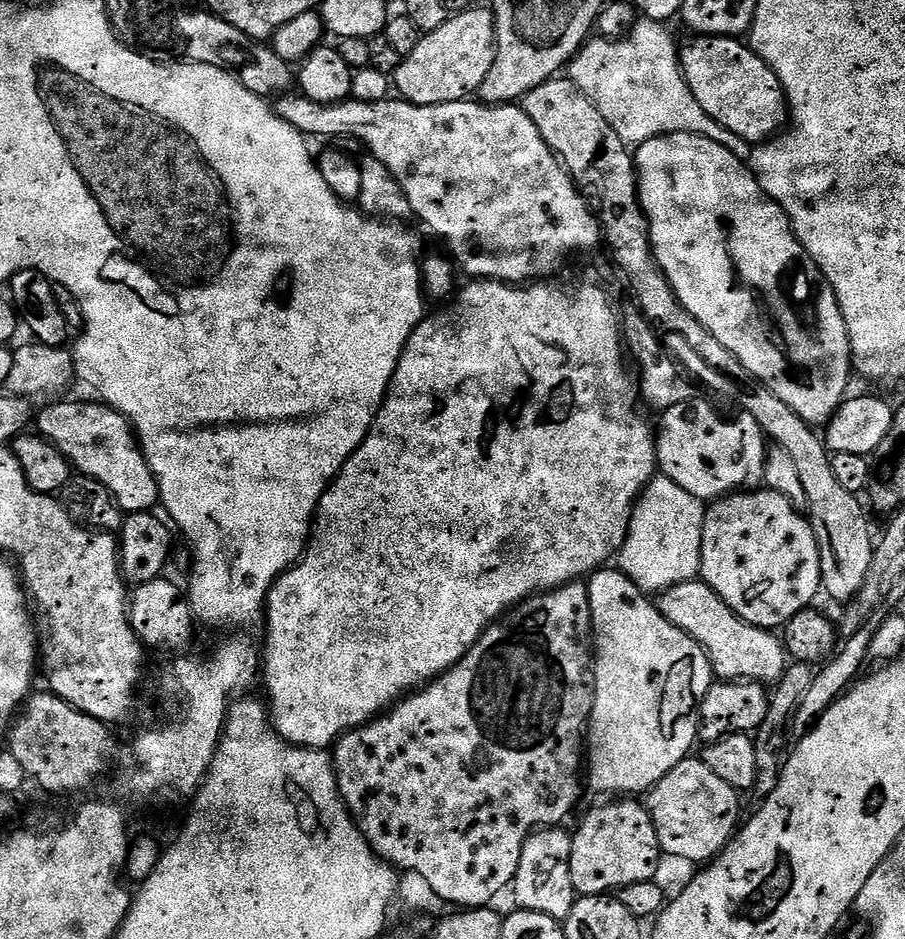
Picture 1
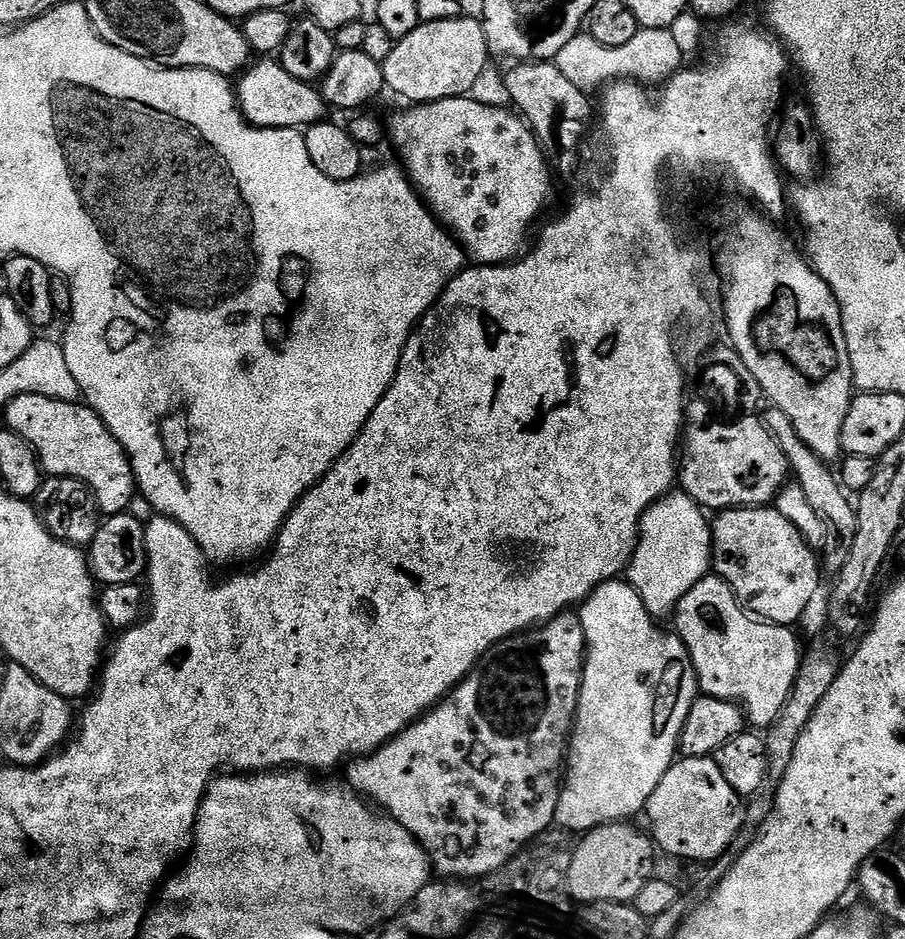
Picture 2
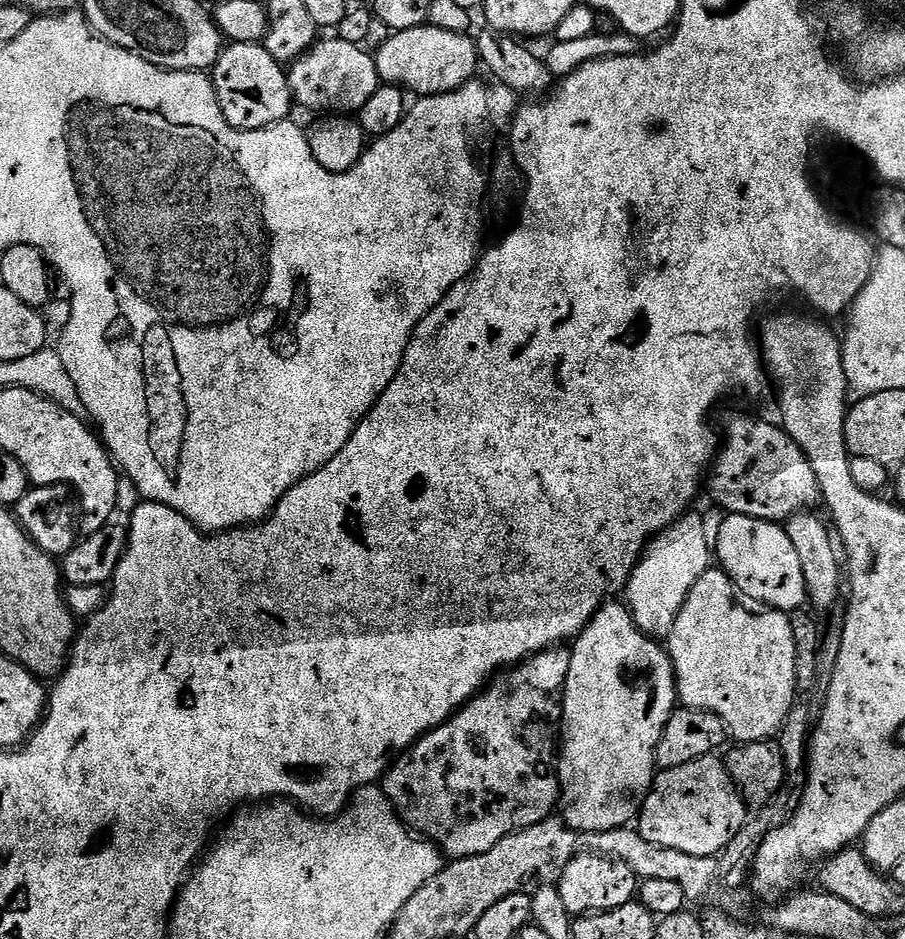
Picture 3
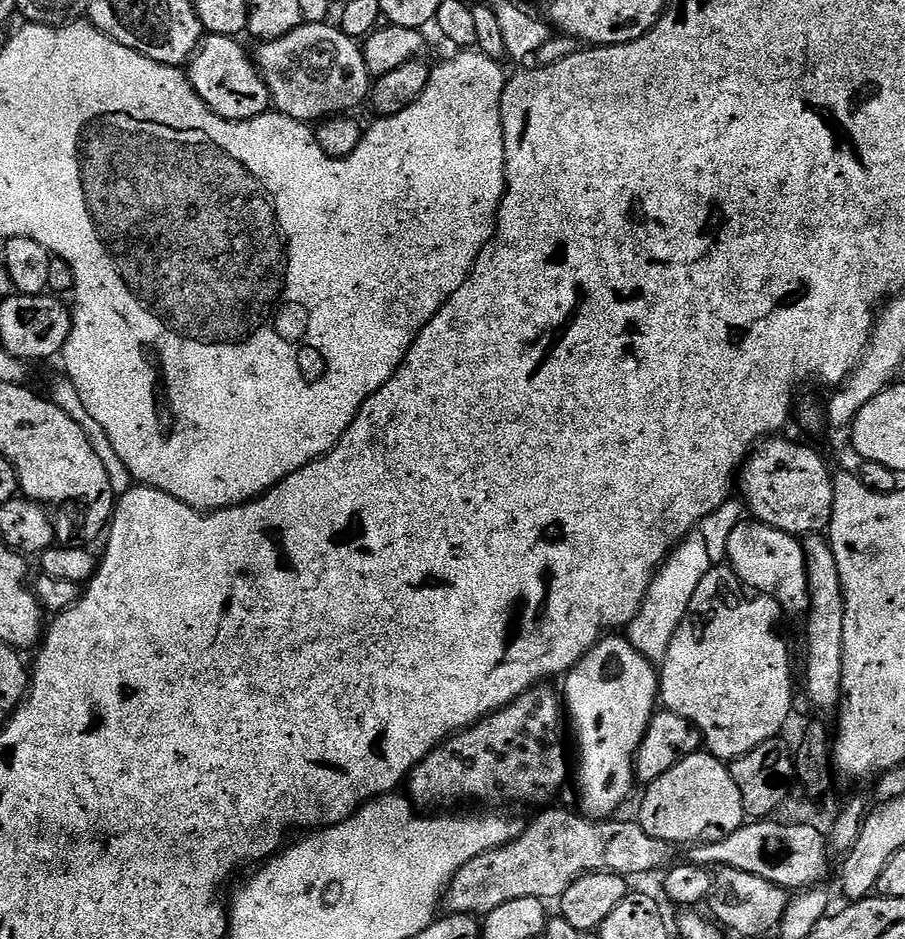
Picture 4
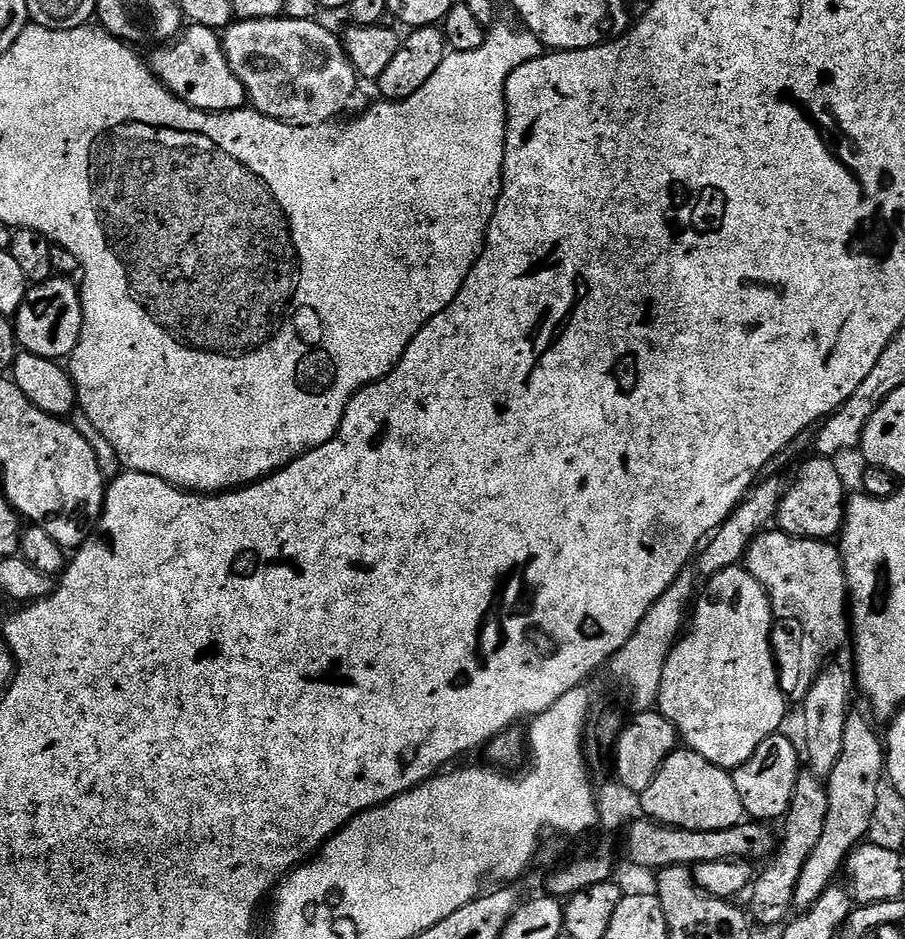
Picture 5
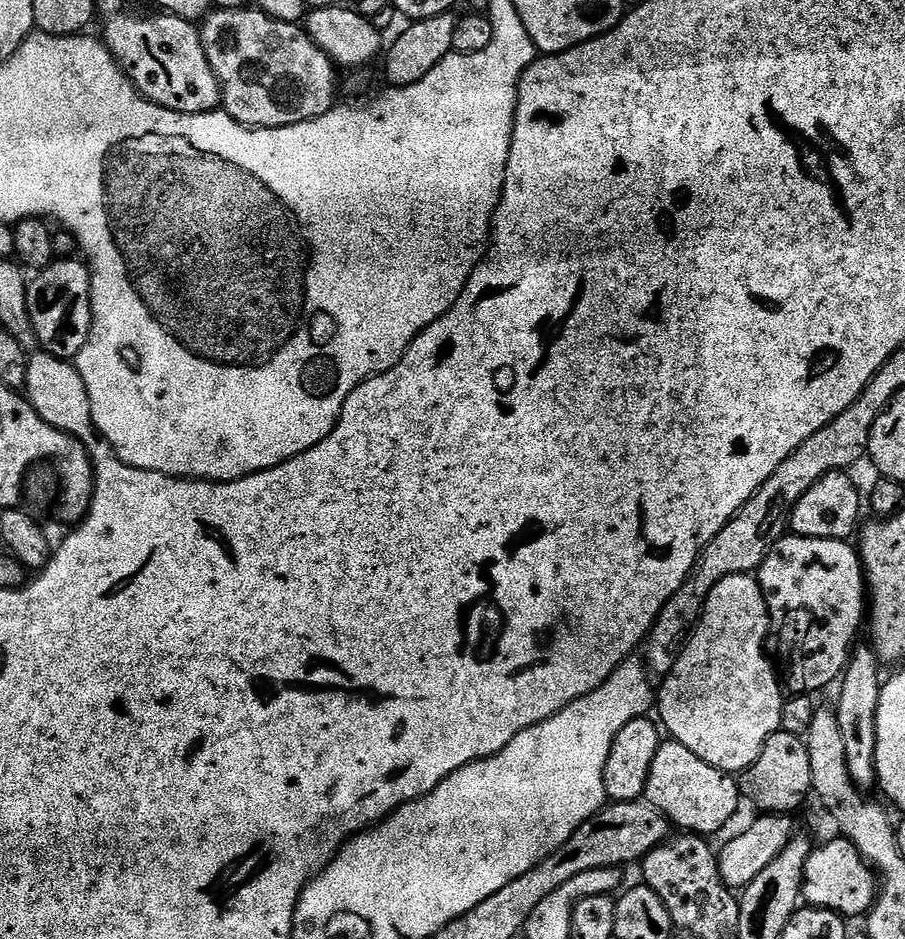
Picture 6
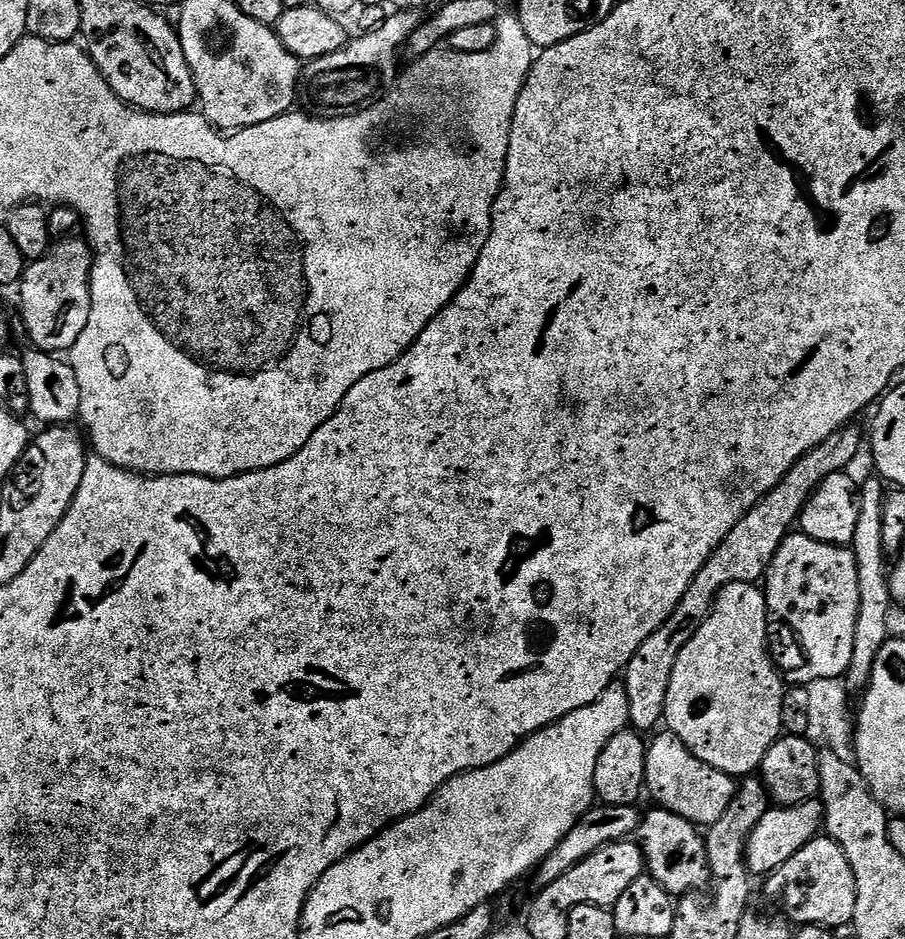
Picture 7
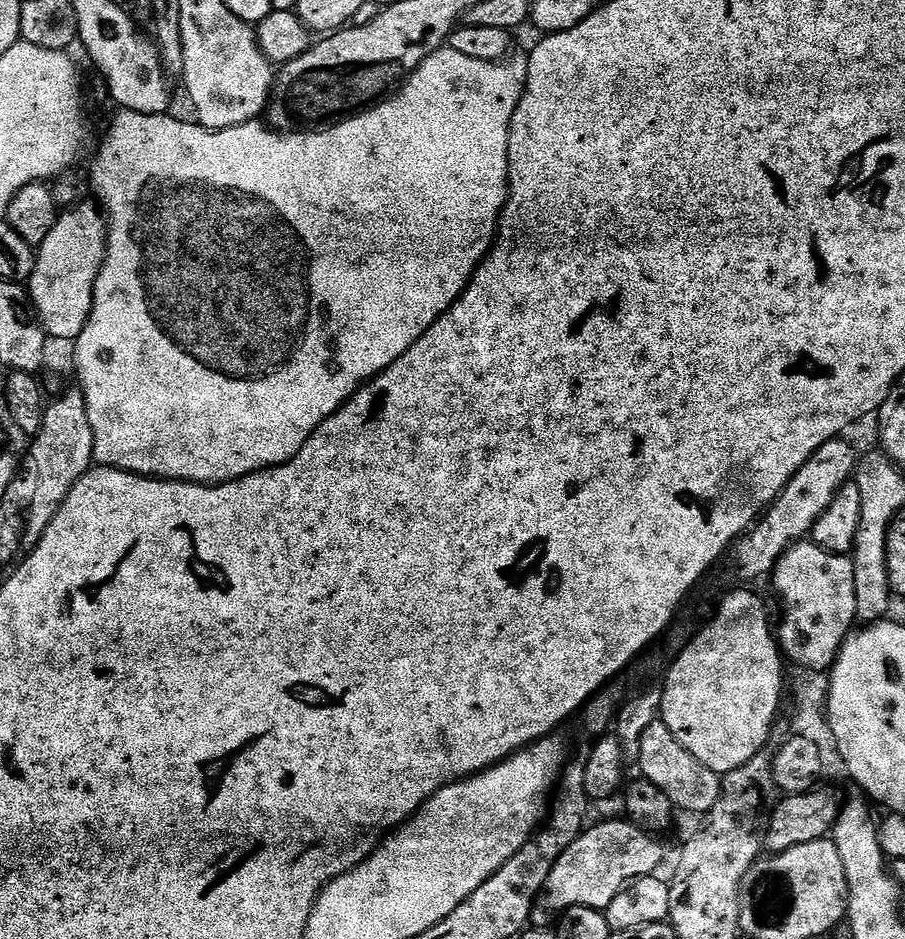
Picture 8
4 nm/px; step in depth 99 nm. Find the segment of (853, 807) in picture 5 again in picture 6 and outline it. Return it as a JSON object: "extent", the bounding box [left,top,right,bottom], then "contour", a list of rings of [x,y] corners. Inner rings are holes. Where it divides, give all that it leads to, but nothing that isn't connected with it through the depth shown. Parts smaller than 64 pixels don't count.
{"extent":[834,646,882,790],"contour":[[[865,646],[865,648],[857,647],[853,651],[848,667],[844,669],[842,677],[842,685],[844,689],[840,692],[840,701],[834,705],[834,711],[838,718],[838,724],[842,726],[842,742],[846,742],[846,758],[848,759],[848,769],[852,775],[852,780],[857,788],[868,790],[868,787],[877,783],[876,778],[876,711],[878,710],[878,702],[880,701],[880,690],[882,687],[882,675],[880,676],[880,668],[882,669],[882,661],[876,654],[875,648]]]}

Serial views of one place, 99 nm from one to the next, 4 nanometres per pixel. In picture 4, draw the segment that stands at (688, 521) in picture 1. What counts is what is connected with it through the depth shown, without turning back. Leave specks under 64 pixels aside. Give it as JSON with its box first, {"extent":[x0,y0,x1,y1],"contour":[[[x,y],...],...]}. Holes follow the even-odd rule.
{"extent":[626,530,714,661],"contour":[[[693,530],[686,539],[681,540],[673,548],[672,553],[664,559],[655,578],[650,582],[650,590],[638,610],[638,614],[628,623],[626,638],[648,660],[663,661],[666,650],[670,650],[670,642],[682,622],[686,618],[686,610],[690,606],[690,598],[694,598],[694,590],[698,590],[698,582],[706,578],[706,574],[714,567],[712,552],[708,549],[708,540]]]}

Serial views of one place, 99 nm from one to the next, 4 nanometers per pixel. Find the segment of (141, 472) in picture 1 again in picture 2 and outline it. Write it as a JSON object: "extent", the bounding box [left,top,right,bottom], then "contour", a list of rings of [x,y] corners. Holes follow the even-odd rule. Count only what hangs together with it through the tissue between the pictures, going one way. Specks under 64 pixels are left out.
{"extent":[3,394,138,517],"contour":[[[22,394],[10,401],[3,412],[4,420],[8,423],[5,424],[7,431],[26,438],[26,442],[36,451],[36,456],[40,459],[41,469],[48,476],[69,476],[75,480],[83,480],[84,485],[92,491],[97,508],[105,517],[117,516],[120,512],[128,510],[133,496],[138,492],[132,467],[118,438],[110,434],[110,430],[93,408],[83,402],[71,404],[54,398],[42,398],[38,394]]]}

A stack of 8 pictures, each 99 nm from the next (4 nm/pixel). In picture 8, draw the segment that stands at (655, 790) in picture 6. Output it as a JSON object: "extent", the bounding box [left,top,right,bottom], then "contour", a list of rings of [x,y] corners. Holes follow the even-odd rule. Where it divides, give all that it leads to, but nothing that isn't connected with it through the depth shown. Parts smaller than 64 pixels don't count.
{"extent":[638,719,721,814],"contour":[[[661,719],[656,720],[654,726],[646,730],[646,734],[642,734],[638,767],[644,771],[641,772],[643,779],[654,782],[654,786],[658,786],[658,790],[662,790],[666,798],[670,798],[673,809],[706,814],[714,806],[714,802],[718,802],[721,777],[702,766],[702,762],[698,762],[698,758],[694,758],[694,754],[690,754],[690,750],[686,750],[686,746],[682,746],[678,738],[674,738],[674,734]]]}

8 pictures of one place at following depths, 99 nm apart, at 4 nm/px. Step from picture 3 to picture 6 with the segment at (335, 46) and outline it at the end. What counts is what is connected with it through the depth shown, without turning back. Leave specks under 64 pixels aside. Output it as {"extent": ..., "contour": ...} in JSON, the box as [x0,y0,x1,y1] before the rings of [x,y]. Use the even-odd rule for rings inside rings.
{"extent":[199,6,337,128],"contour":[[[245,6],[209,11],[199,29],[204,53],[220,83],[223,111],[240,124],[281,128],[313,120],[337,103],[337,69],[299,23],[275,20]]]}

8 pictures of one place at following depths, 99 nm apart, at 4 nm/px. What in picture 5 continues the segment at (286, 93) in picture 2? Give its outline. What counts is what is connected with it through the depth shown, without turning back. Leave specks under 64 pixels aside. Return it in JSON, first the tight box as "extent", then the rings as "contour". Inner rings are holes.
{"extent":[150,23,245,112],"contour":[[[189,23],[171,43],[157,48],[160,49],[153,54],[152,60],[150,59],[152,74],[169,92],[174,93],[177,99],[200,112],[235,112],[245,107],[244,87],[230,70],[224,58],[221,37],[213,29]]]}

